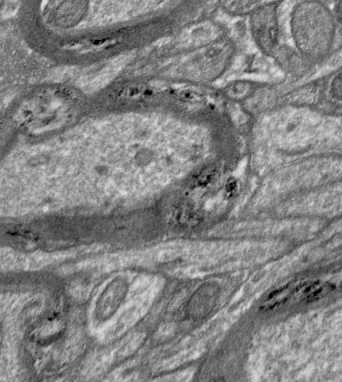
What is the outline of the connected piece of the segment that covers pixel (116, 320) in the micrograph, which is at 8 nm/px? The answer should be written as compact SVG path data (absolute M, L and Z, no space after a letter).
M134 269L118 270L102 279L85 305L85 331L91 342L88 348L92 347L92 345L108 346L140 323L162 294L168 281L169 279L161 273Z

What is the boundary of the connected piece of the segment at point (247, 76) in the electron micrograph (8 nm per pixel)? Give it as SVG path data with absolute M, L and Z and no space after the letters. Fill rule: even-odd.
M219 5L213 12L211 19L225 30L225 37L234 45L234 53L222 74L207 82L206 85L224 91L226 87L237 81L274 86L290 78L290 73L286 72L274 57L266 54L257 42L252 31L251 13L233 14Z

